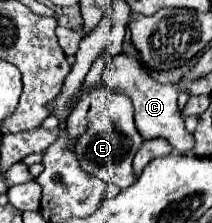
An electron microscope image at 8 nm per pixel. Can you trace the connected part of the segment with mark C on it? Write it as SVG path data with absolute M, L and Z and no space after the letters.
M116 54L108 56L106 60L106 70L104 70L104 84L110 90L126 94L132 104L134 104L134 122L144 140L154 140L154 138L164 138L170 142L174 152L178 154L188 154L194 144L194 136L186 130L184 126L184 116L178 106L178 90L172 84L160 84L154 78L150 78L144 68L132 60L126 54Z

